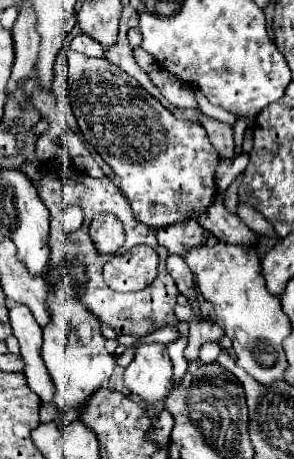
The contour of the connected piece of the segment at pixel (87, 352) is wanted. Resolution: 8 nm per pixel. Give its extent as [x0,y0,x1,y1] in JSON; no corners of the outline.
[41,273,117,431]

